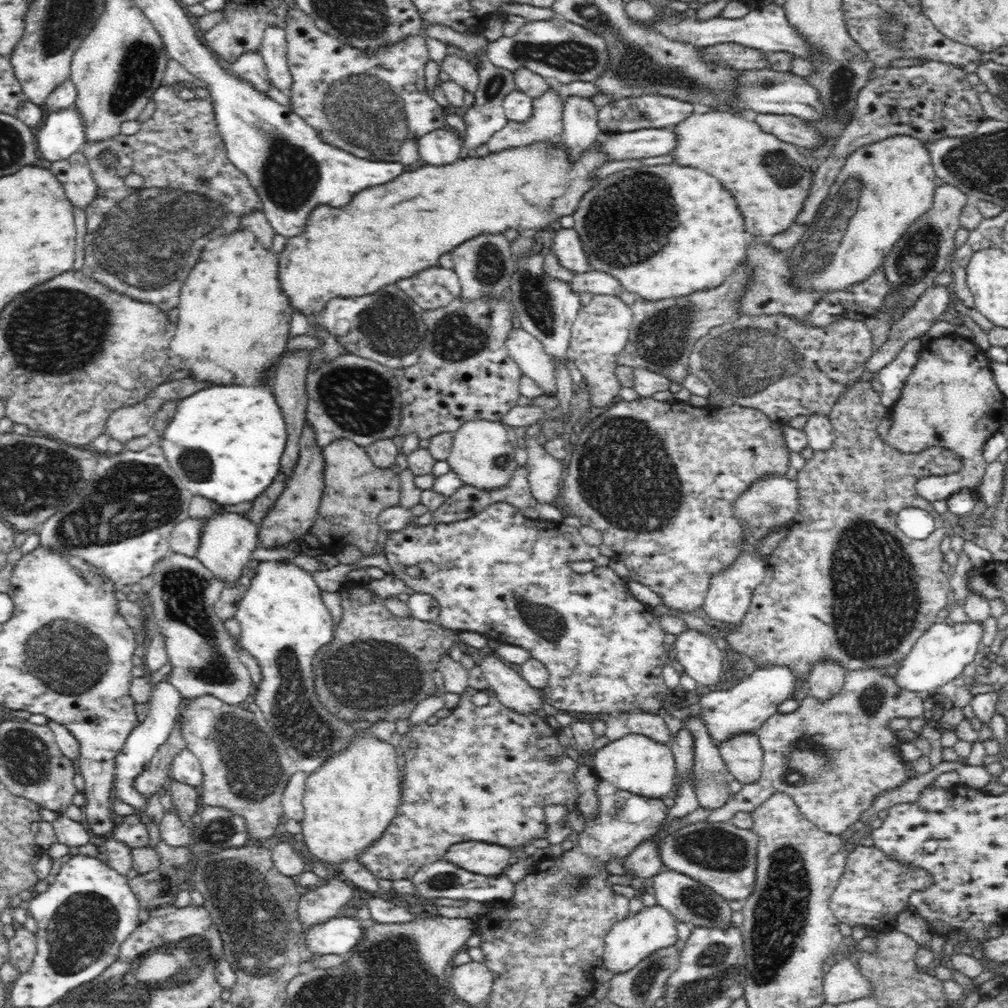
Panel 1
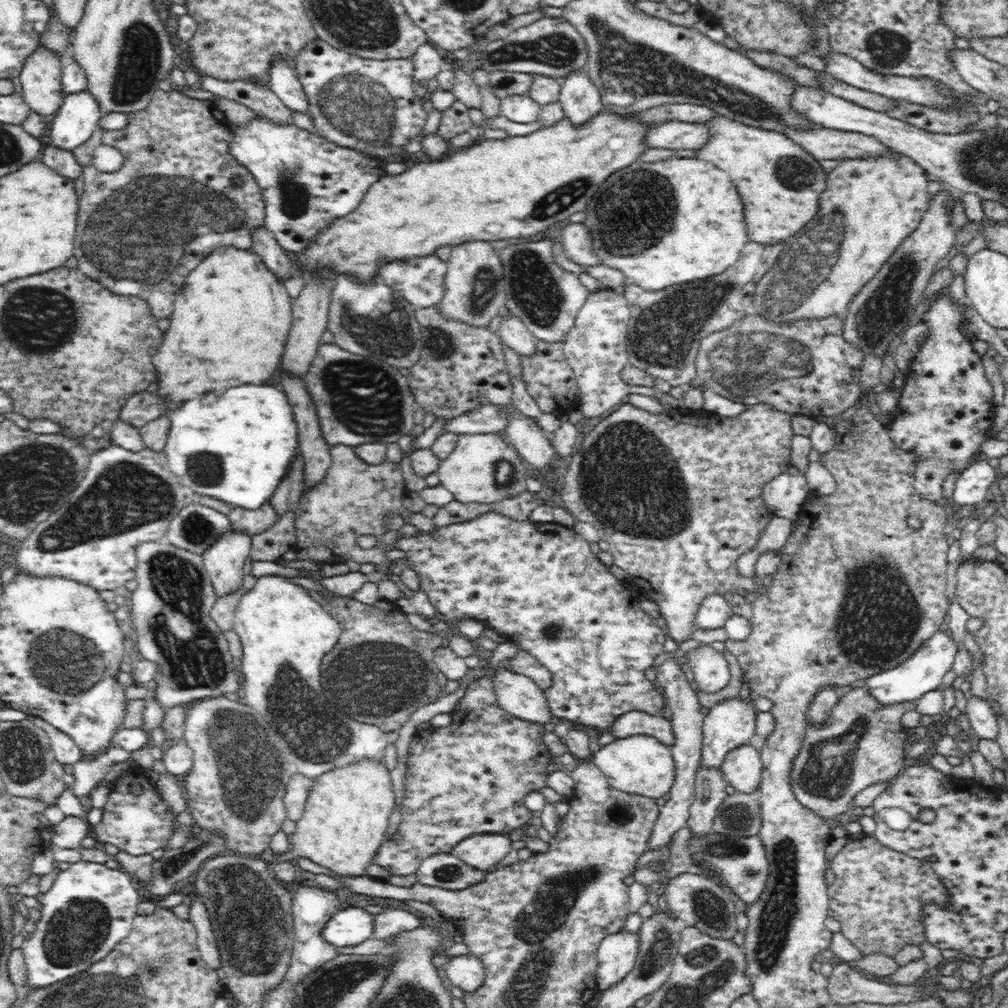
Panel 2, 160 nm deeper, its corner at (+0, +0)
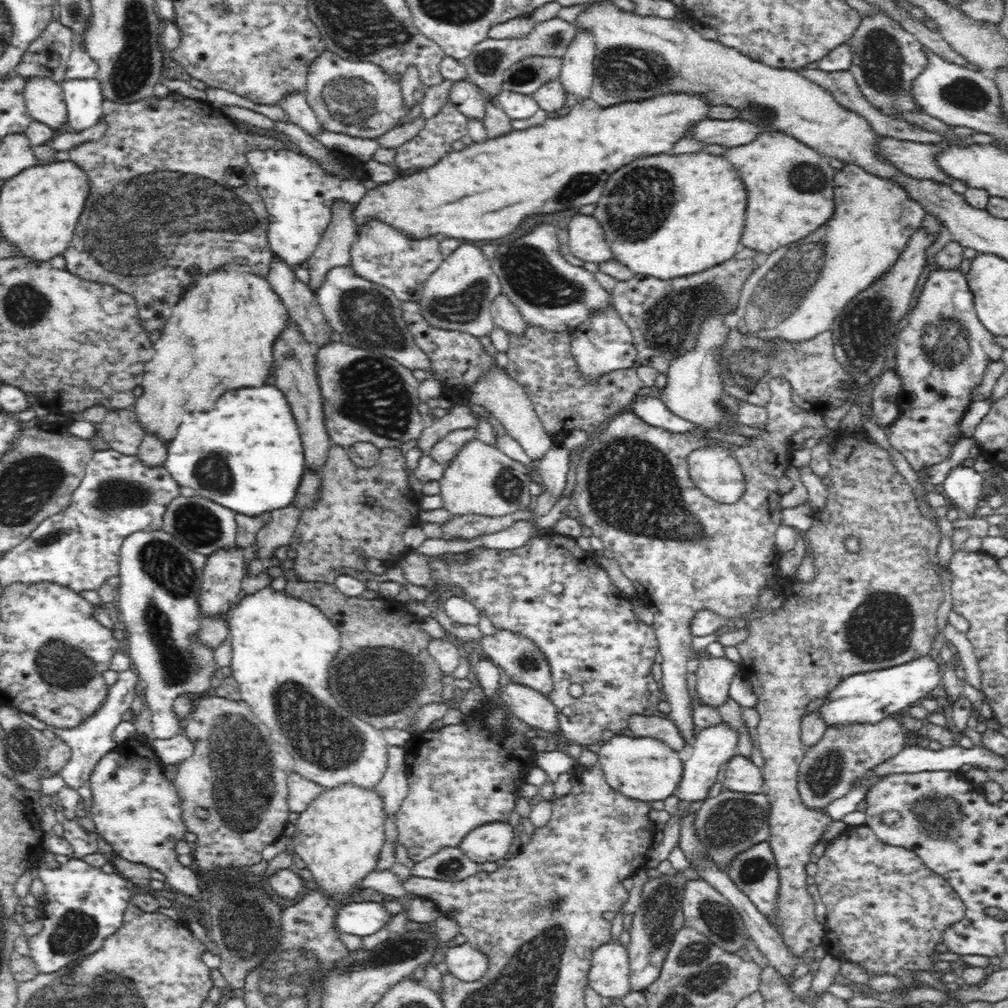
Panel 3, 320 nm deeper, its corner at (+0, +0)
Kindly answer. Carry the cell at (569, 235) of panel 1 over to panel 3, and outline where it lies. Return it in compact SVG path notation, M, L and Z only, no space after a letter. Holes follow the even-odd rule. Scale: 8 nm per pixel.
M574 215L567 231L568 246L574 257L580 258L584 263L596 264L612 259L610 245L606 243L602 225L594 219L594 215Z

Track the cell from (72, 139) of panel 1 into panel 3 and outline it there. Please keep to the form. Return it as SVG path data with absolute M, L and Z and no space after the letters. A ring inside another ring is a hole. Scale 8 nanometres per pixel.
M66 79L61 84L67 110L67 125L75 132L95 126L103 115L100 83L92 79Z

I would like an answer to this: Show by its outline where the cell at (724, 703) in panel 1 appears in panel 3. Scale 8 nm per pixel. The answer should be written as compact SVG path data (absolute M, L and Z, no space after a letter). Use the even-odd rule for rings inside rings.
M722 723L718 726L706 727L706 730L700 730L700 734L695 737L688 745L688 748L692 748L692 754L690 754L692 762L683 761L683 776L676 790L679 800L684 800L684 802L698 802L698 800L707 798L708 790L716 782L720 766L736 754L734 748L738 744L738 734L730 726Z

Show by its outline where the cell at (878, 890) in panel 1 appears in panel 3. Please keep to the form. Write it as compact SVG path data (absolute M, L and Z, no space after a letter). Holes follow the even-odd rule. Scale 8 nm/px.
M866 824L855 827L847 826L838 837L825 844L824 853L817 859L818 872L813 876L815 880L814 888L818 892L818 899L821 900L821 908L824 911L823 919L826 923L828 938L825 939L823 945L828 949L828 954L841 961L860 964L860 967L866 969L866 973L870 973L872 977L886 974L894 975L902 981L902 990L908 990L919 985L913 973L920 971L932 973L932 966L936 962L933 953L937 953L936 946L943 943L942 930L948 928L950 924L962 920L965 914L964 903L959 898L958 893L950 886L950 883L933 870L928 869L914 851L883 843Z

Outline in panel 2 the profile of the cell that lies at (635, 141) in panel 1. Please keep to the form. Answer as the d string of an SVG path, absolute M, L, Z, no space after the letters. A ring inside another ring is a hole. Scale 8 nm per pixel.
M678 120L660 123L654 126L648 134L646 134L646 145L648 148L671 148L672 150L694 150L694 148L702 148L702 140L707 140L708 129L704 123L690 123Z

